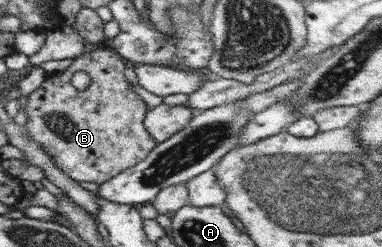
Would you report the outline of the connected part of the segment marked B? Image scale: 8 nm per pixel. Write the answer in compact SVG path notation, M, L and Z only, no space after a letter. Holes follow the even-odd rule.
M91 47L74 57L63 71L46 76L40 86L27 96L28 101L24 106L26 123L23 125L26 136L32 142L40 144L40 148L54 160L54 166L78 184L86 182L100 185L128 167L138 164L155 146L154 139L142 124L147 111L145 104L126 81L122 59L114 50ZM74 72L88 74L90 83L86 89L77 90L70 85Z

